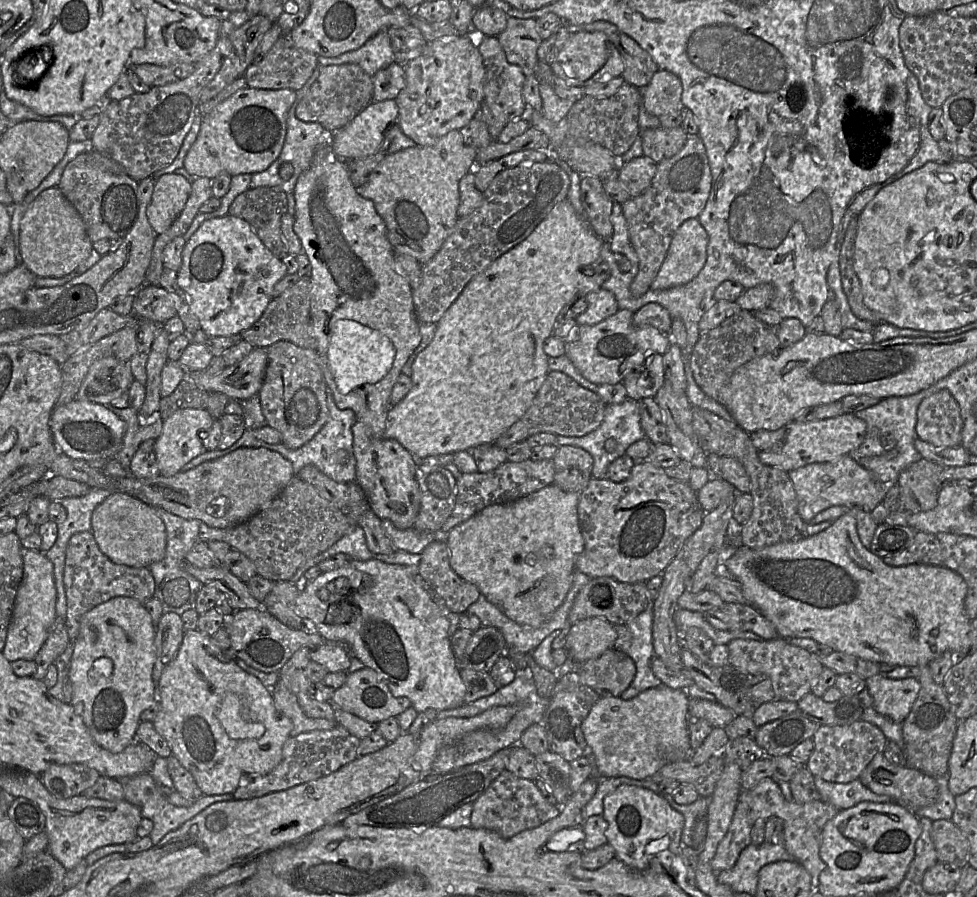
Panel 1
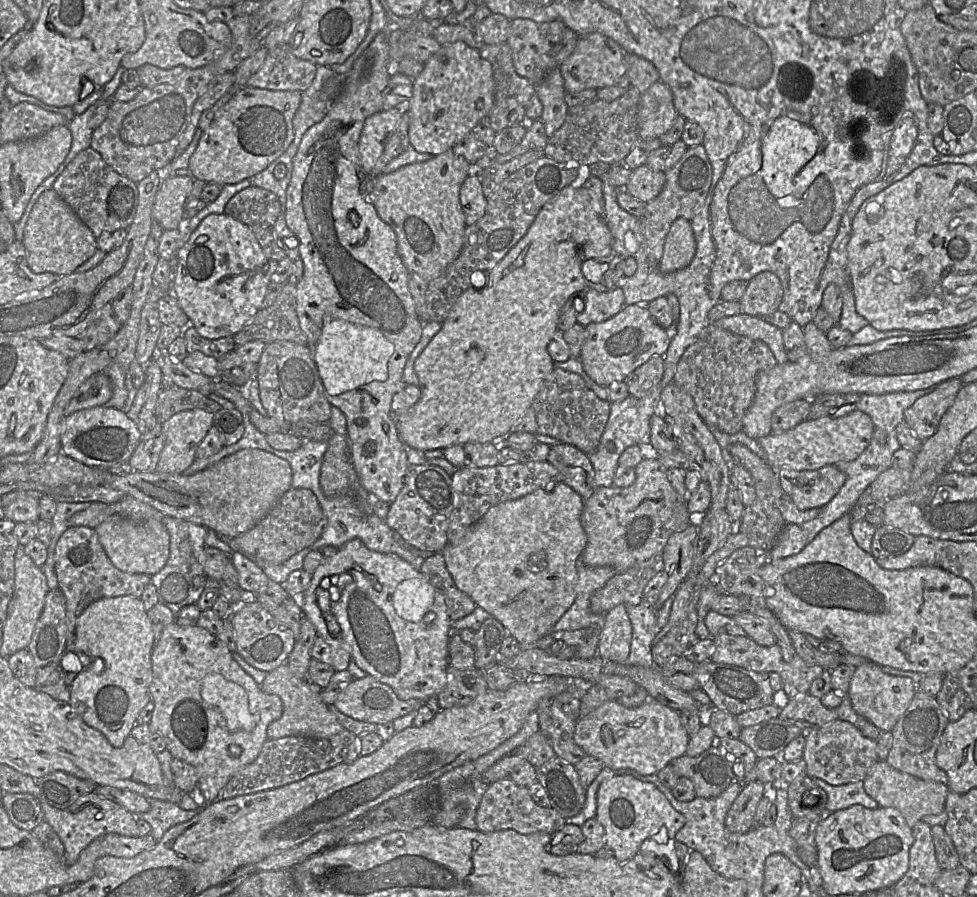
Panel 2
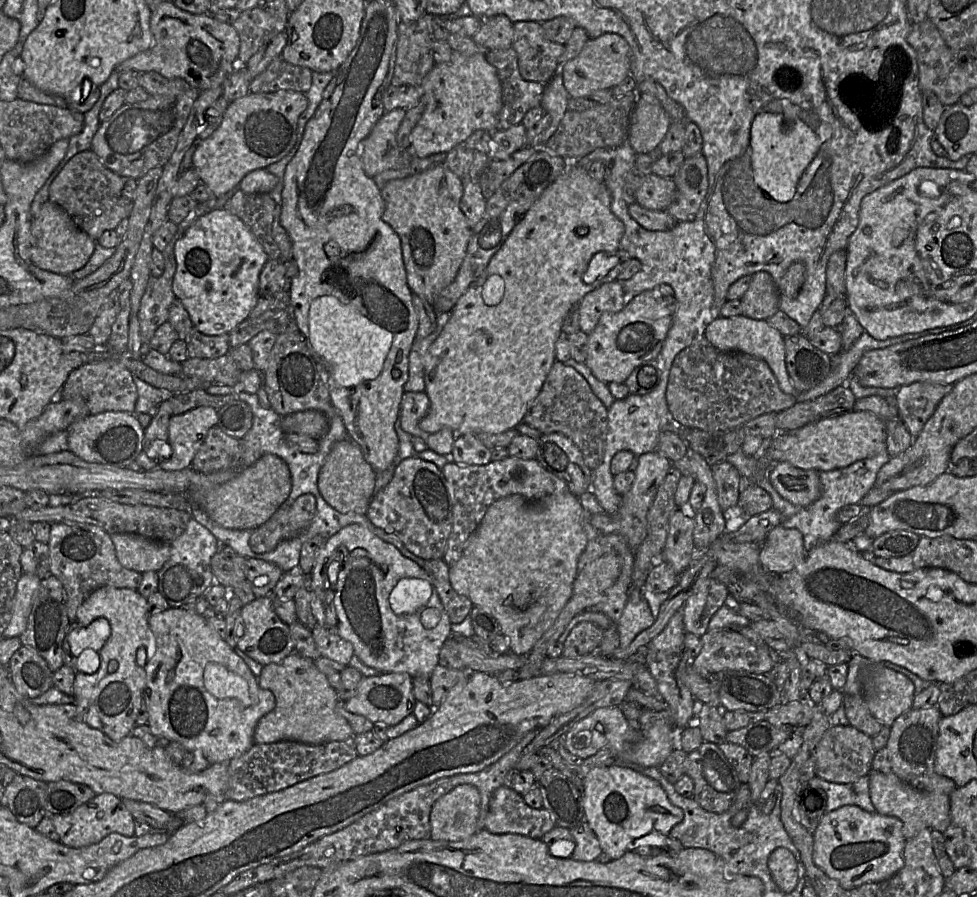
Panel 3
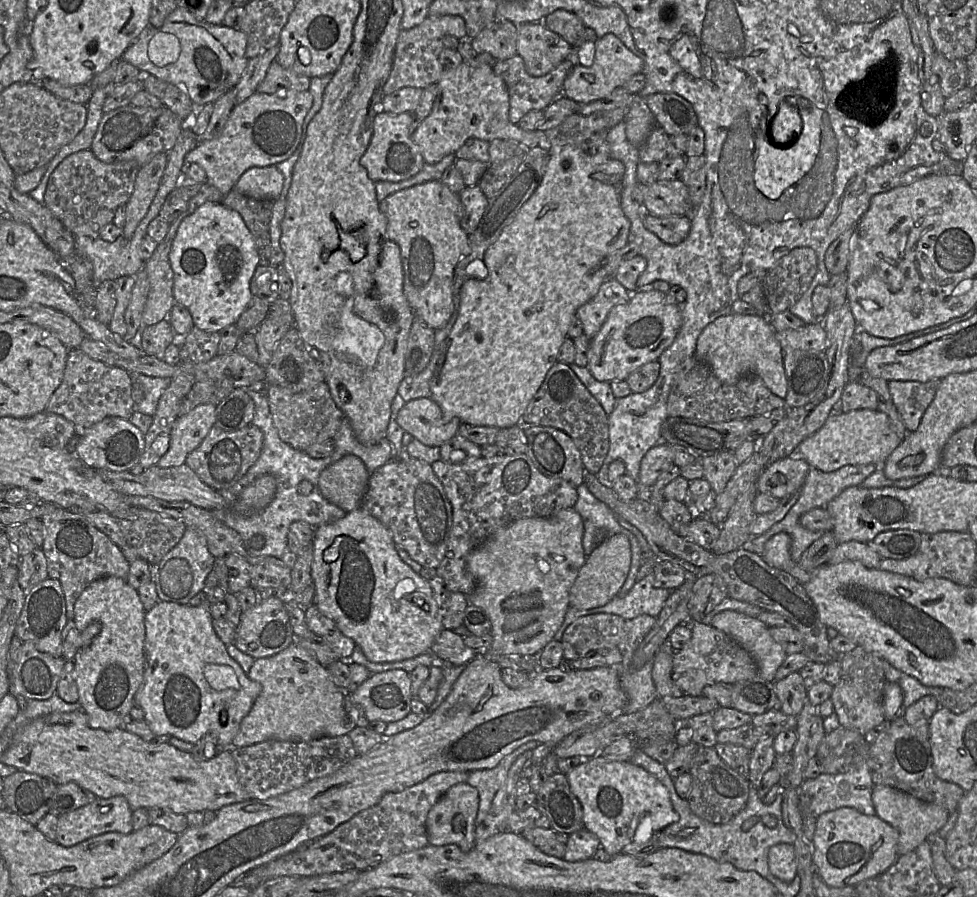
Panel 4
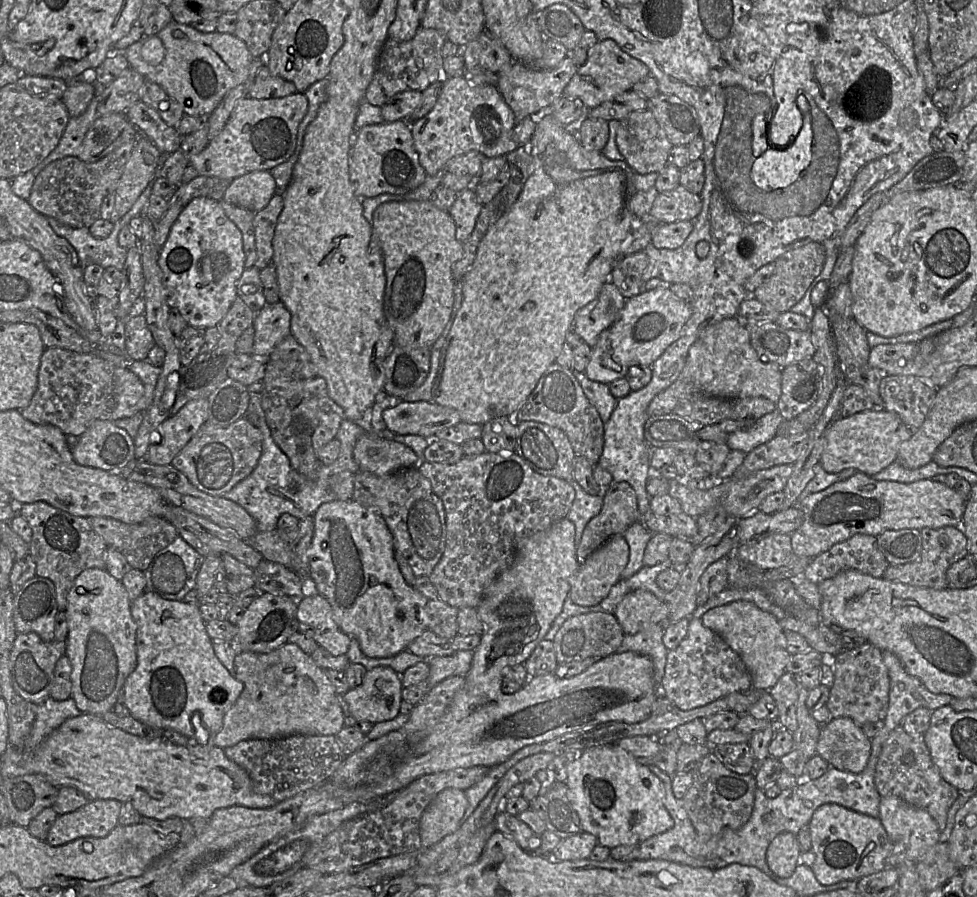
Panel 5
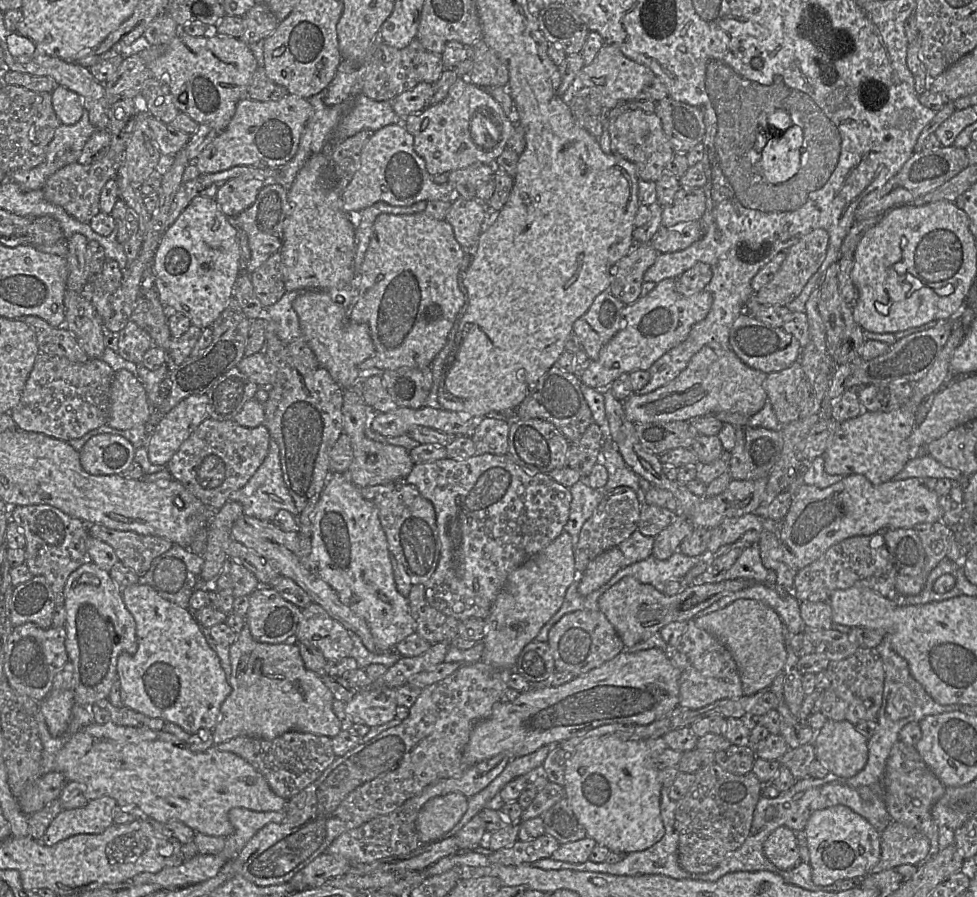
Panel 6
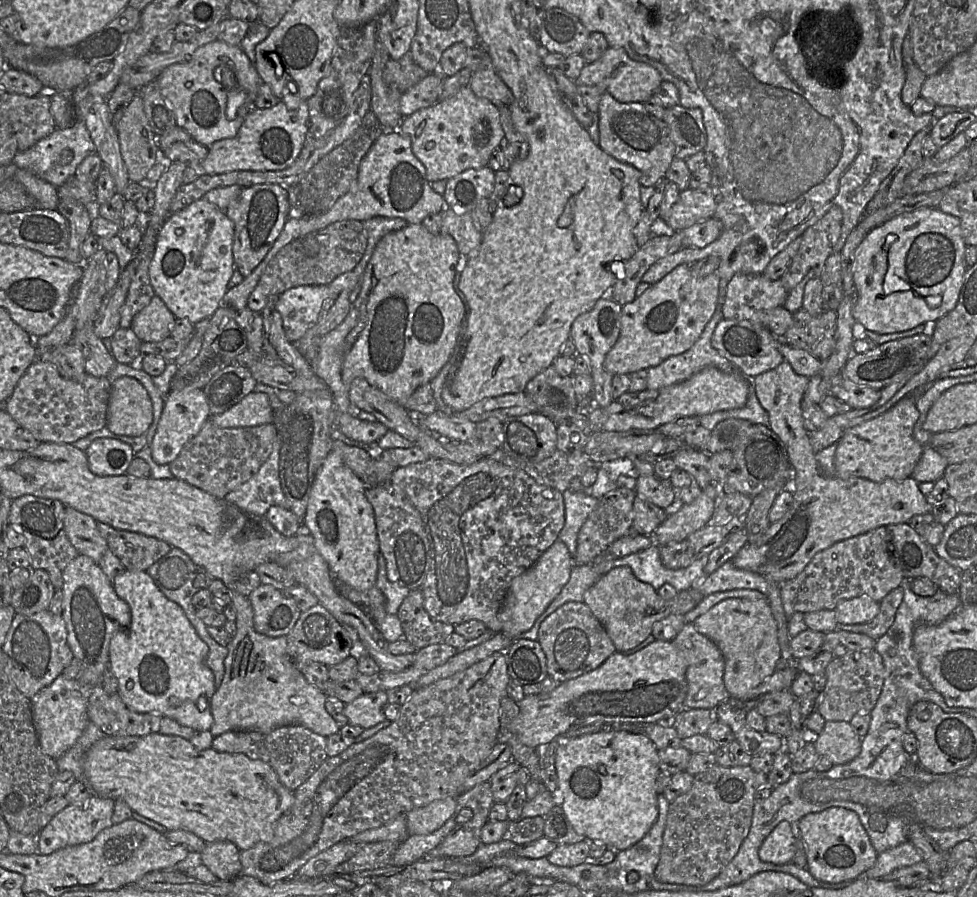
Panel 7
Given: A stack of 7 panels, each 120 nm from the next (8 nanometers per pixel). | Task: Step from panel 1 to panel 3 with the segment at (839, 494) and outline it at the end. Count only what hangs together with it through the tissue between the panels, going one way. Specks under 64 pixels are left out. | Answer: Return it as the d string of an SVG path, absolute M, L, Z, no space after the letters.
M779 462L770 470L769 480L780 496L794 505L807 507L821 496L817 470L804 470L789 462Z

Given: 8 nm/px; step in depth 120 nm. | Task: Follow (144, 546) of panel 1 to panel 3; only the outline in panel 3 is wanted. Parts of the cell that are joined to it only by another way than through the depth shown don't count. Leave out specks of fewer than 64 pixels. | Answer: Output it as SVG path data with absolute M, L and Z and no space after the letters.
M114 533L110 538L118 561L126 569L139 573L158 572L170 558L171 544L134 533Z

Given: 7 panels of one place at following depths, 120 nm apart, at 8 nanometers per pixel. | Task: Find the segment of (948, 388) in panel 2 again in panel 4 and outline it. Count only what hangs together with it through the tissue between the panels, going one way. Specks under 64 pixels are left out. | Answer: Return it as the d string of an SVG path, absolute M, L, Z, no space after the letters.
M941 379L928 382L919 381L888 381L888 388L893 403L908 432L914 432L933 401Z

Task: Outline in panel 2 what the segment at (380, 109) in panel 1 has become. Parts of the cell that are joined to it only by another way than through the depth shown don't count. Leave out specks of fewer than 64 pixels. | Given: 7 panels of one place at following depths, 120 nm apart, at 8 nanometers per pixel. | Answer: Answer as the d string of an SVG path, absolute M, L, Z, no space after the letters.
M393 108L381 110L365 120L358 148L362 168L367 175L371 175L401 118L401 112Z

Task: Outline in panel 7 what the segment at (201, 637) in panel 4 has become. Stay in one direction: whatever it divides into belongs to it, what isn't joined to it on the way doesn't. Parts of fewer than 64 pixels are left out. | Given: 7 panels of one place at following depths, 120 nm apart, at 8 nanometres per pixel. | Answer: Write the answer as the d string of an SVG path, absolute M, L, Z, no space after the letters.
M125 569L122 573L118 574L112 583L115 592L119 598L124 600L131 610L131 624L128 630L118 631L114 634L109 643L109 666L118 680L118 693L126 704L126 706L134 712L138 713L154 713L159 714L162 717L169 717L176 720L183 726L190 727L195 731L207 731L210 730L214 719L210 710L210 700L215 693L217 687L215 686L215 676L212 670L206 663L209 648L207 644L199 637L195 628L187 618L182 607L169 600L158 588L154 580L150 577L147 571L135 571Z

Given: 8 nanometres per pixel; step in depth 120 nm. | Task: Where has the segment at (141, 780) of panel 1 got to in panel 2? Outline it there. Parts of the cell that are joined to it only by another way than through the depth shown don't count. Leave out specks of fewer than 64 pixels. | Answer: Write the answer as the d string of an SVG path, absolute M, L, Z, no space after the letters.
M149 799L151 808L145 813L135 815L149 823L151 835L159 841L164 834L173 826L186 822L194 817L200 809L183 810L175 802Z

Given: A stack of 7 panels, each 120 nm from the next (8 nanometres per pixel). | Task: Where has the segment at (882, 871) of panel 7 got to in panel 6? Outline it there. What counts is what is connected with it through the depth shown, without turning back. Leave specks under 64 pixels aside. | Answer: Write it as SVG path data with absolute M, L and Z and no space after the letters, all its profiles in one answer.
M890 821L880 834L880 859L868 874L879 873L900 865L919 865L929 857L928 838L905 824Z

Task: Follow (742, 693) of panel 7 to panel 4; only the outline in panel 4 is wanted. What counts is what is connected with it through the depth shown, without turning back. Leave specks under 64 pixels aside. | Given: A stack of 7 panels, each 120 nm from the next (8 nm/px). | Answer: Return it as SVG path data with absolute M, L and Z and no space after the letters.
M734 610L715 615L711 625L741 645L754 659L758 675L774 682L777 669L787 654L771 636L769 627L757 618Z

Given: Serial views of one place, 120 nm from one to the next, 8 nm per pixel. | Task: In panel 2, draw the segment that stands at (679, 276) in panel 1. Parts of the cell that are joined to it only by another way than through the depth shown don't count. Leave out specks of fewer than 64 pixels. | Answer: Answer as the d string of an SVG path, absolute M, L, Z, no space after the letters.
M679 218L671 225L666 236L659 270L671 273L686 268L696 253L696 241L691 221Z

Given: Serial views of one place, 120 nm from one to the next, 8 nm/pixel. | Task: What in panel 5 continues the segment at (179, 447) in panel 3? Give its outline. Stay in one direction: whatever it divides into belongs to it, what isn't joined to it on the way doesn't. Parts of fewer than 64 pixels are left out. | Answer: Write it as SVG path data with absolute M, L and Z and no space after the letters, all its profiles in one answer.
M198 398L189 401L177 414L170 416L159 426L157 430L161 441L150 445L148 462L170 465L208 419L208 399Z

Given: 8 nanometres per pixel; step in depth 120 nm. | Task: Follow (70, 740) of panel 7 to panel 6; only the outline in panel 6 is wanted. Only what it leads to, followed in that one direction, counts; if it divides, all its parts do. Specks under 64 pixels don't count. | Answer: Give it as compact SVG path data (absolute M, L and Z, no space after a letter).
M51 689L49 694L39 703L48 730L53 737L66 732L71 720L72 707L75 704L73 690Z

